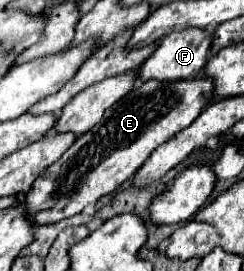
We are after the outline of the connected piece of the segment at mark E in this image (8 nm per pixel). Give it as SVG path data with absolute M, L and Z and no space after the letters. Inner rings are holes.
M207 76L173 82L147 80L137 84L135 90L105 112L95 128L81 134L75 144L35 180L31 192L25 196L27 206L31 206L31 210L27 210L31 222L37 226L55 224L79 214L87 204L97 204L99 198L113 194L135 174L135 170L139 170L139 166L143 166L157 146L195 122L211 102L213 82Z

